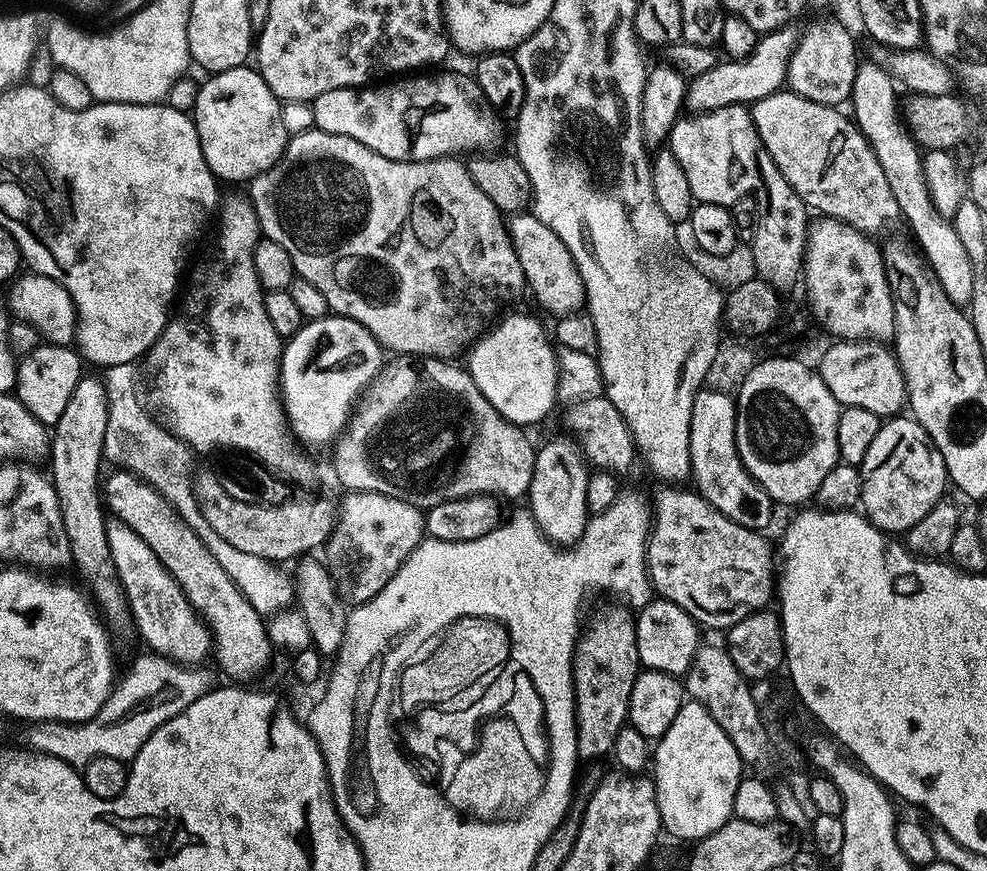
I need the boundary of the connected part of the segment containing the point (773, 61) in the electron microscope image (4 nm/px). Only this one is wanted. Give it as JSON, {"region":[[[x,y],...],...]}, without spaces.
{"region":[[[796,26],[779,28],[776,32],[761,35],[757,39],[756,49],[749,56],[728,62],[732,64],[717,63],[706,74],[695,77],[687,85],[687,107],[700,114],[717,112],[718,109],[729,108],[737,102],[751,106],[756,101],[781,91],[788,79],[788,63],[792,60],[801,36],[802,32]]]}

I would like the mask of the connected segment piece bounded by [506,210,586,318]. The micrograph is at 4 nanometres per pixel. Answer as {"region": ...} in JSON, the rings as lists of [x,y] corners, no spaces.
{"region":[[[525,210],[509,215],[506,220],[506,231],[508,233],[509,242],[516,251],[518,262],[524,271],[525,281],[532,284],[532,292],[536,295],[536,300],[548,312],[553,312],[553,317],[559,318],[577,311],[585,305],[584,283],[580,277],[574,258],[560,238],[554,234],[552,228],[546,226],[540,219],[533,216],[531,211]]]}

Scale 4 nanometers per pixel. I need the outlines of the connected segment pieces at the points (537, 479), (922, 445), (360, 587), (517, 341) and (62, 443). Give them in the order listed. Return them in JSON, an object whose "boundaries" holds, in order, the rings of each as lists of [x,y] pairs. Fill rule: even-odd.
{"boundaries":[[[[560,436],[557,440],[548,440],[544,445],[539,445],[526,503],[532,507],[529,508],[530,514],[541,532],[557,545],[575,545],[589,527],[590,513],[586,498],[589,475],[585,453],[577,441],[575,444],[570,437]]],[[[904,414],[885,419],[881,423],[878,434],[874,437],[870,450],[866,450],[866,458],[863,464],[859,465],[859,469],[862,478],[860,504],[863,515],[885,534],[904,534],[909,528],[922,522],[922,518],[926,518],[926,514],[930,514],[932,507],[945,495],[944,487],[949,487],[950,484],[948,471],[942,462],[942,454],[936,449],[924,427],[915,418],[909,418]]],[[[353,491],[342,500],[336,529],[326,545],[327,567],[339,591],[353,605],[365,604],[406,562],[406,558],[426,536],[426,516],[417,505],[397,496],[383,496],[377,492]]],[[[516,312],[513,316],[506,317],[497,328],[486,332],[471,345],[473,348],[470,365],[472,380],[486,398],[486,402],[490,402],[490,406],[494,406],[494,410],[498,410],[502,418],[517,426],[529,426],[528,424],[546,419],[548,411],[558,404],[559,378],[558,352],[550,339],[549,329],[547,332],[534,317]]],[[[81,375],[78,386],[74,386],[74,394],[70,394],[70,402],[66,402],[66,410],[62,410],[62,418],[58,418],[50,436],[50,479],[58,494],[71,555],[75,559],[77,556],[91,571],[92,586],[97,596],[95,599],[98,602],[100,599],[106,611],[116,612],[119,608],[123,609],[126,603],[111,560],[110,546],[107,544],[106,512],[102,507],[98,476],[96,480],[100,464],[102,465],[109,411],[110,401],[108,402],[108,392],[104,389],[103,382],[96,376]]]]}

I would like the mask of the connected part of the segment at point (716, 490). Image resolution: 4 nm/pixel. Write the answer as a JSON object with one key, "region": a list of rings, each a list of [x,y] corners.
{"region":[[[710,387],[696,393],[690,422],[691,479],[695,491],[738,526],[761,530],[772,520],[774,501],[749,474],[736,449],[736,402],[727,392]]]}

